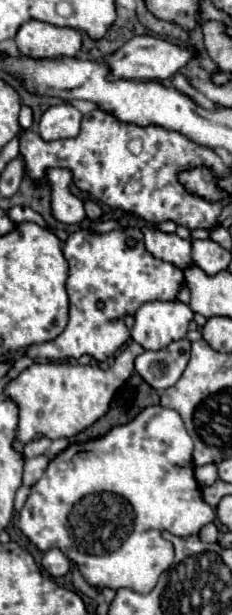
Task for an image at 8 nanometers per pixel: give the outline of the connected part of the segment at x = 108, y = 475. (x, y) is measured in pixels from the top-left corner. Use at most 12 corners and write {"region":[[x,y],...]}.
{"region":[[182,417],[56,455],[18,512],[96,589],[150,593],[214,521]]}

